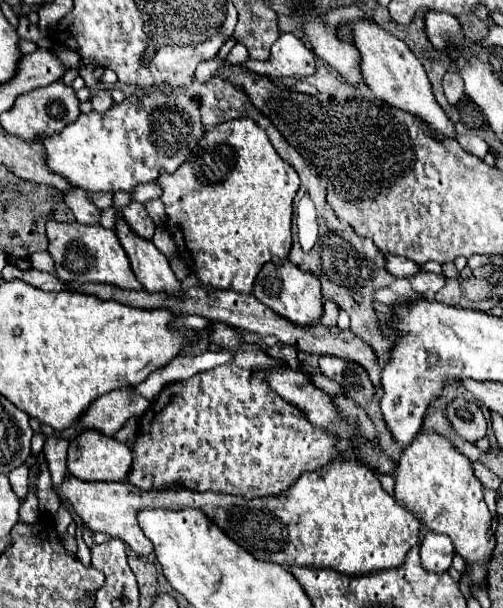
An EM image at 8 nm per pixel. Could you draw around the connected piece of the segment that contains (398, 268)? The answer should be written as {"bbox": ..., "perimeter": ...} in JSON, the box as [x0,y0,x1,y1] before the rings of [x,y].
{"bbox":[385,255,419,277],"perimeter":[[[385,255],[385,269],[393,275],[393,277],[409,277],[419,273],[419,265],[411,263],[409,259],[397,257],[397,255]]]}

